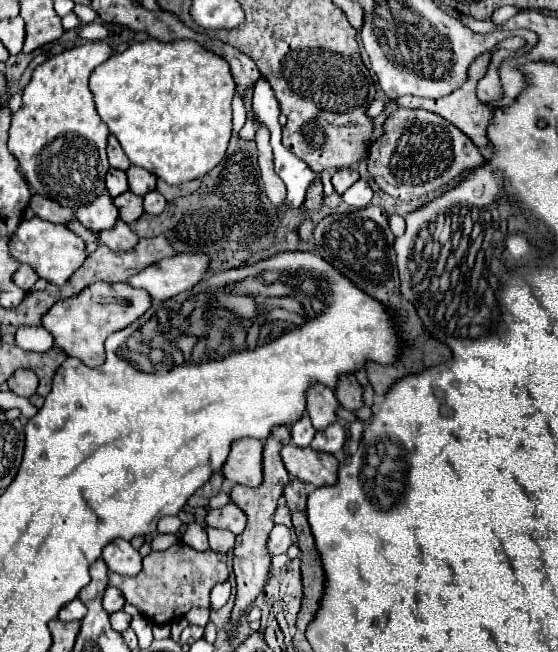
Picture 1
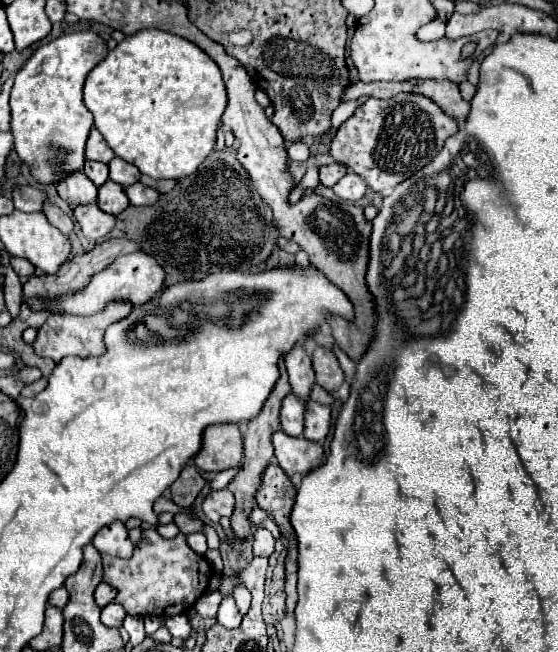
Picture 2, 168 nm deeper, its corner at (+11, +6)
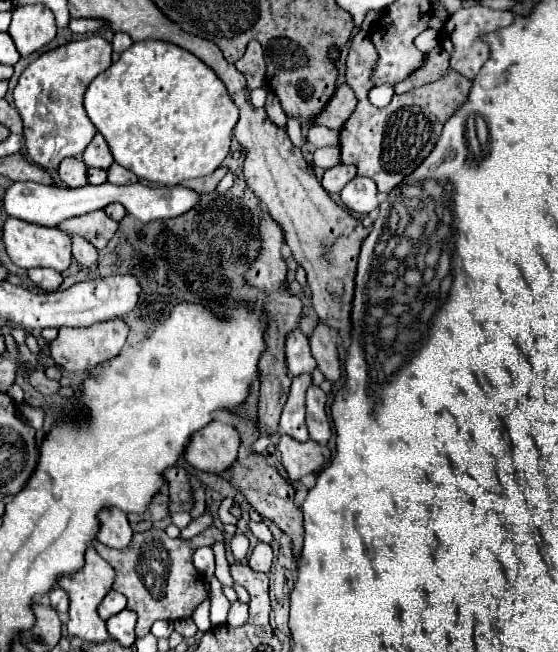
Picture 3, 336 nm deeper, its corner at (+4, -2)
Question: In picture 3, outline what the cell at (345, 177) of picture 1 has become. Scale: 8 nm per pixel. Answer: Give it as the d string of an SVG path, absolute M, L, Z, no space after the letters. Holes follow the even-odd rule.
M338 164L338 166L332 166L324 172L324 178L322 178L322 186L328 194L336 194L340 192L352 178L356 176L356 166L346 166L346 164Z

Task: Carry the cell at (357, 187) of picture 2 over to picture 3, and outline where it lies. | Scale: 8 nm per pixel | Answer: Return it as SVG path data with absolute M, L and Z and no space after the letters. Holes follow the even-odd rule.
M356 176L342 188L340 198L348 210L358 212L358 214L370 214L378 208L376 194L378 194L378 190L376 190L376 184L372 182L372 178Z

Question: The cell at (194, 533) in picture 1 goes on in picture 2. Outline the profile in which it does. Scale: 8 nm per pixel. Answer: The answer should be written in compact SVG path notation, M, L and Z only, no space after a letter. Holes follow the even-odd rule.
M193 532L193 534L187 534L187 544L197 552L197 554L205 554L207 550L207 542L205 542L205 536L201 532Z

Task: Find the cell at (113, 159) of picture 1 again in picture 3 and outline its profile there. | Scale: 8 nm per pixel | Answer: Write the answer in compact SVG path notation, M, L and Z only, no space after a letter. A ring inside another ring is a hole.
M96 134L92 138L92 142L86 146L86 150L82 154L82 160L84 160L86 166L92 166L92 168L102 168L102 170L110 168L114 158L112 158L110 148L108 148L108 144L106 144L102 134Z

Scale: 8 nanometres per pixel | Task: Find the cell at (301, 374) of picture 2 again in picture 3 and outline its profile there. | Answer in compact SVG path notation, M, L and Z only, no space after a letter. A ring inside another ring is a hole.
M300 328L292 330L292 334L288 334L288 342L286 342L286 366L288 366L290 374L294 374L294 376L312 372L316 368L316 360L310 354L308 338L300 332Z

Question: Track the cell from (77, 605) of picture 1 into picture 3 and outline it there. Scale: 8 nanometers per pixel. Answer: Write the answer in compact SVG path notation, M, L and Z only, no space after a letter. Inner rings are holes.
M54 586L50 590L50 606L60 614L62 620L68 616L68 594L60 586Z

